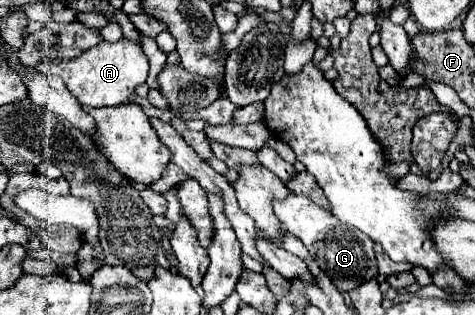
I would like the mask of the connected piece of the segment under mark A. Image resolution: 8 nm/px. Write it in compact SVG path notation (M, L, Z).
M121 39L117 43L105 43L91 47L89 51L81 53L79 57L71 61L49 61L43 59L43 63L37 63L35 67L27 69L29 75L41 73L41 75L53 75L61 77L67 85L67 89L79 99L85 107L107 107L107 105L121 105L127 101L129 95L135 93L135 87L145 83L149 73L149 63L145 53L141 51L139 43L133 43L129 39Z

